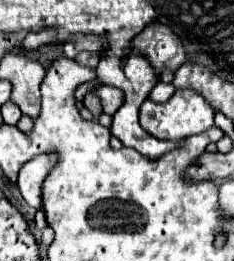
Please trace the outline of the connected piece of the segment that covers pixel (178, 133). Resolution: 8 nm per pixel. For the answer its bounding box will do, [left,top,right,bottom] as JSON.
[140,89,214,141]

